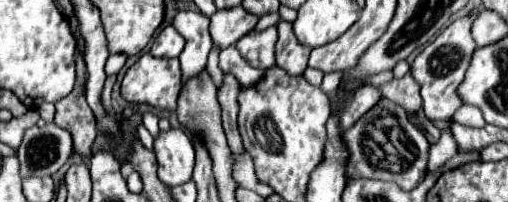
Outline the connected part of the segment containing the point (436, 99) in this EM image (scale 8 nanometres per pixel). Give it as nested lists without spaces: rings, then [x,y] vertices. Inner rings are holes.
[[[462,17],[456,19],[452,25],[448,25],[412,63],[412,77],[418,81],[422,87],[422,99],[424,99],[424,113],[428,119],[444,119],[452,121],[454,111],[462,105],[460,97],[456,95],[458,85],[464,79],[464,73],[468,69],[472,51],[476,49],[476,43],[470,33],[470,23],[472,17]]]

